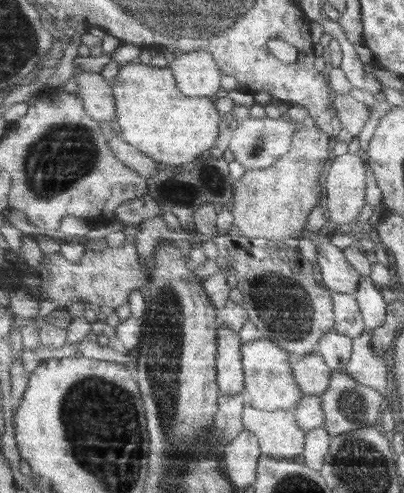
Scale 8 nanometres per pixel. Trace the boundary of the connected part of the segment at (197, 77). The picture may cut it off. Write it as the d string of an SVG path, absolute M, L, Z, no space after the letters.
M209 51L177 55L168 68L176 76L180 90L189 97L215 97L223 89L223 73Z

